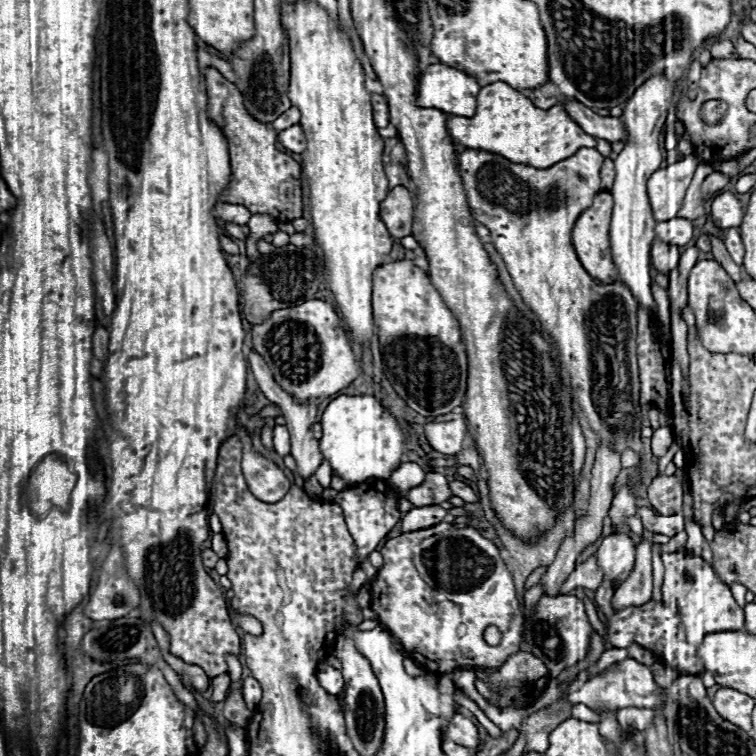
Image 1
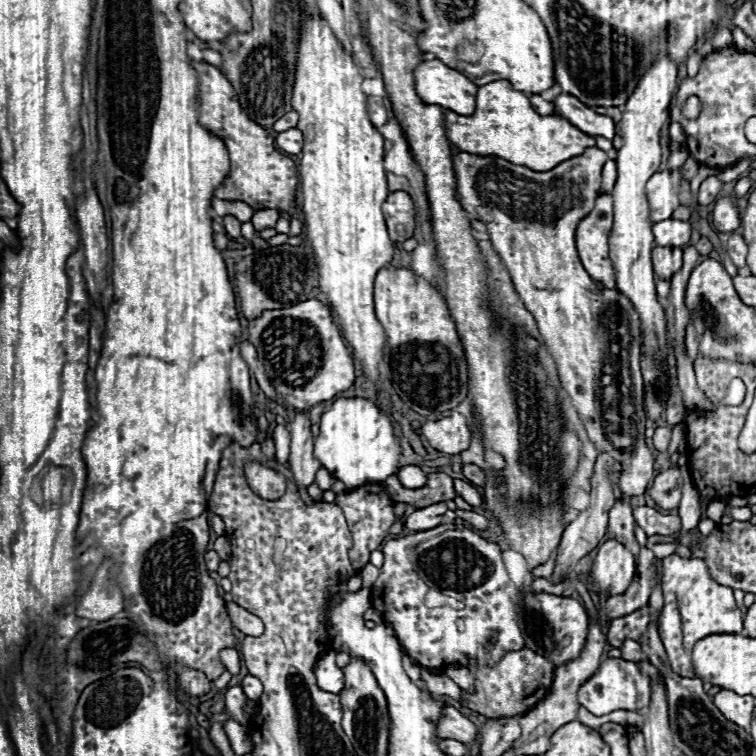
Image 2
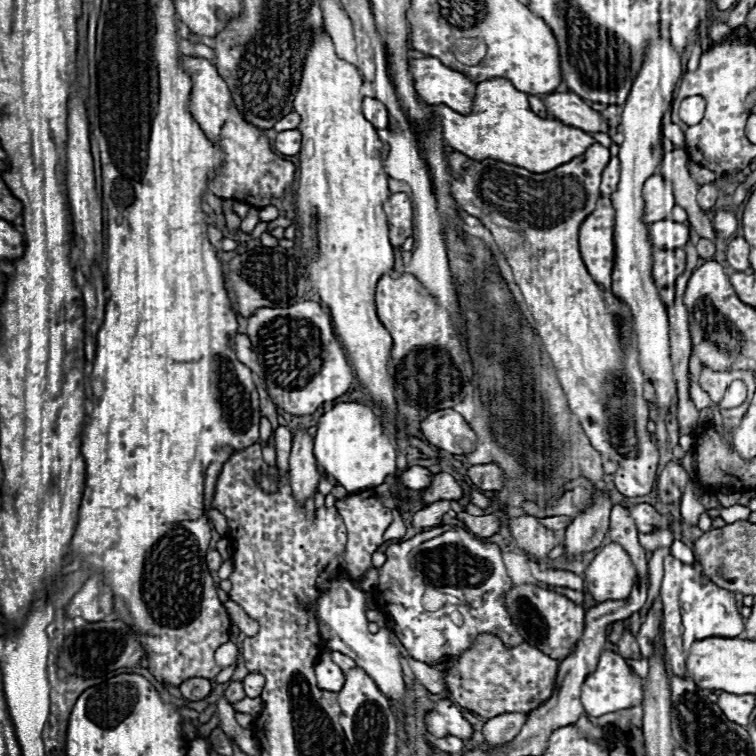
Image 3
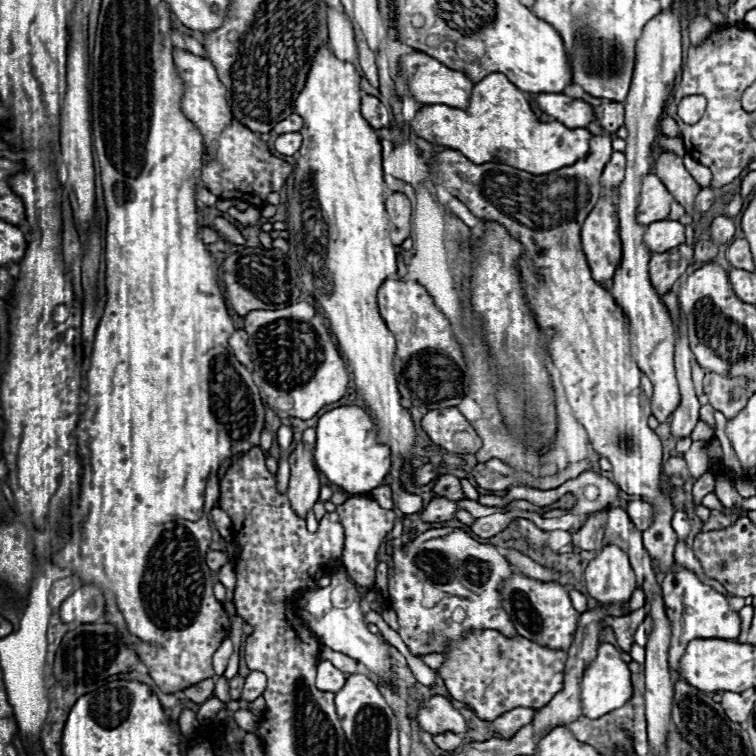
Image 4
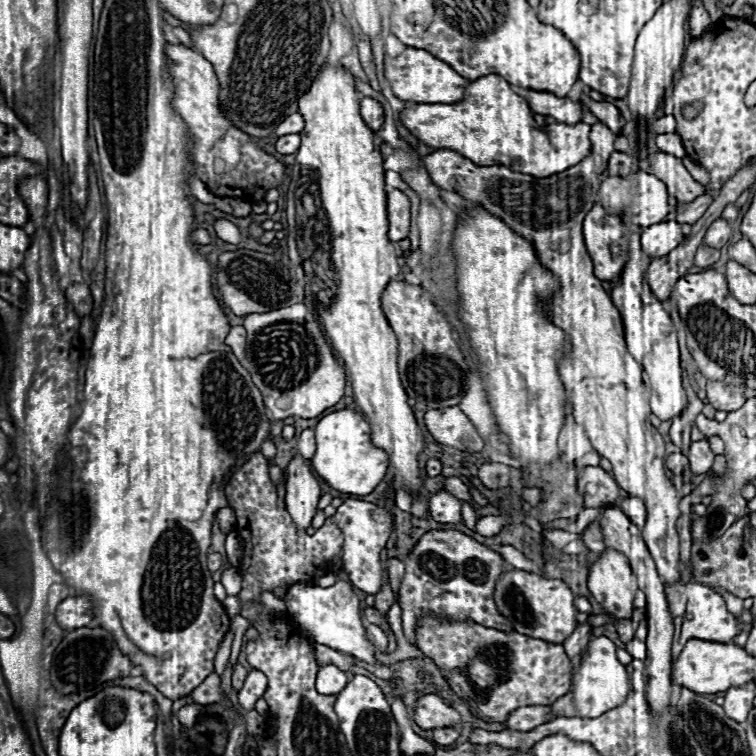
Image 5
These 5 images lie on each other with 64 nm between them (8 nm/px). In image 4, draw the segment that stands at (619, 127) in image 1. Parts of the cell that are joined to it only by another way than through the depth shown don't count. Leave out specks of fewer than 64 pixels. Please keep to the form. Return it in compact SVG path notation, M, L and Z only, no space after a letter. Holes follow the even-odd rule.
M528 94L542 112L562 122L568 128L584 128L594 120L592 106L580 98L568 98L566 94Z

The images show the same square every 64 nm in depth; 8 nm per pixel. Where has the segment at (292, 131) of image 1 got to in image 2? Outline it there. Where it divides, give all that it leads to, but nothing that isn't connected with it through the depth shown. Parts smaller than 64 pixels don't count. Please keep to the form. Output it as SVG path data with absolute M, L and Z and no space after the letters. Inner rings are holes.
M290 128L286 132L280 132L276 134L276 146L282 150L282 152L288 152L288 154L298 154L302 150L302 134L298 128Z

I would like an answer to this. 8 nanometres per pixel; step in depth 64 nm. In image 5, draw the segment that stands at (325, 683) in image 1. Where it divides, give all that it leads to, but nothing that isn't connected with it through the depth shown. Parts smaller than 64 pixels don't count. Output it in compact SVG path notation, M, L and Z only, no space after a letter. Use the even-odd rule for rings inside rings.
M334 664L322 666L318 672L318 678L316 678L316 690L326 696L334 696L334 694L342 692L346 688L346 684L348 684L346 672L342 672Z

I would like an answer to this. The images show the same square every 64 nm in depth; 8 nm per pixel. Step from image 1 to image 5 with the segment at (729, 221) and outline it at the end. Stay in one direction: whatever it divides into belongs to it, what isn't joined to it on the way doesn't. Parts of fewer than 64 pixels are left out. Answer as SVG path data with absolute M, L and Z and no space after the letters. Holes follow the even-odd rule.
M718 218L718 220L708 228L708 232L706 232L706 236L704 236L704 244L706 244L708 248L720 250L720 248L730 240L730 236L732 236L730 224L728 224L726 220Z

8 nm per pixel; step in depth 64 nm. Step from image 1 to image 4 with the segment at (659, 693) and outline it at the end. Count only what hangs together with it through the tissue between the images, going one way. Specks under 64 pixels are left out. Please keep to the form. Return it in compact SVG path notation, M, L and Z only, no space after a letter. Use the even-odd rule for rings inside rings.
M600 642L596 658L586 666L584 676L580 680L580 706L582 706L582 714L592 718L592 720L600 718L606 712L612 712L612 710L624 706L628 702L628 698L632 698L632 694L634 694L634 688L632 688L628 664L620 660L620 652L612 644Z

